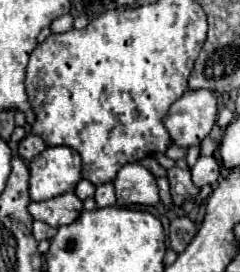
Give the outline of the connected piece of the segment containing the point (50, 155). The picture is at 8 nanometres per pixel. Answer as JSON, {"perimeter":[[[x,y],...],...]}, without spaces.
{"perimeter":[[[48,147],[30,161],[30,199],[44,201],[74,191],[80,181],[80,155],[70,147]]]}

